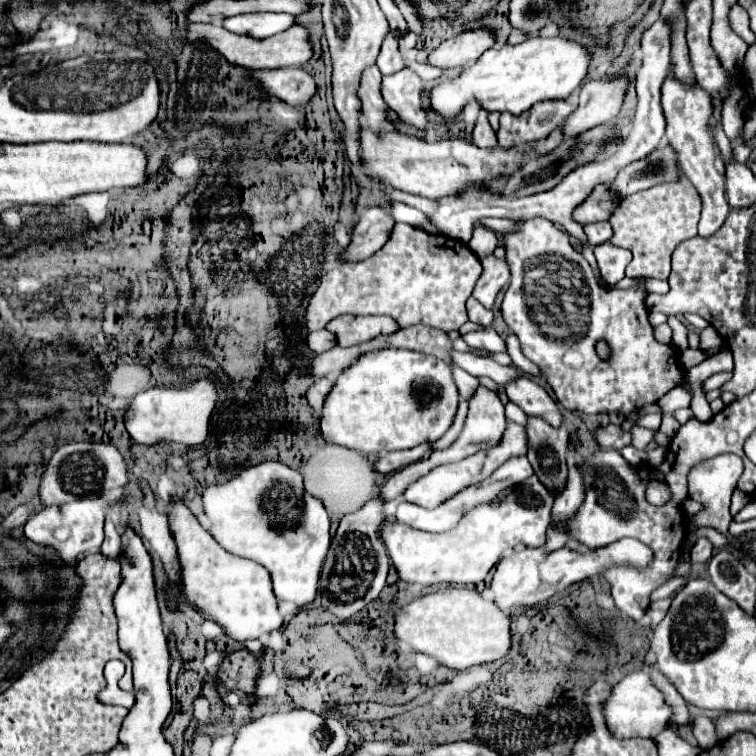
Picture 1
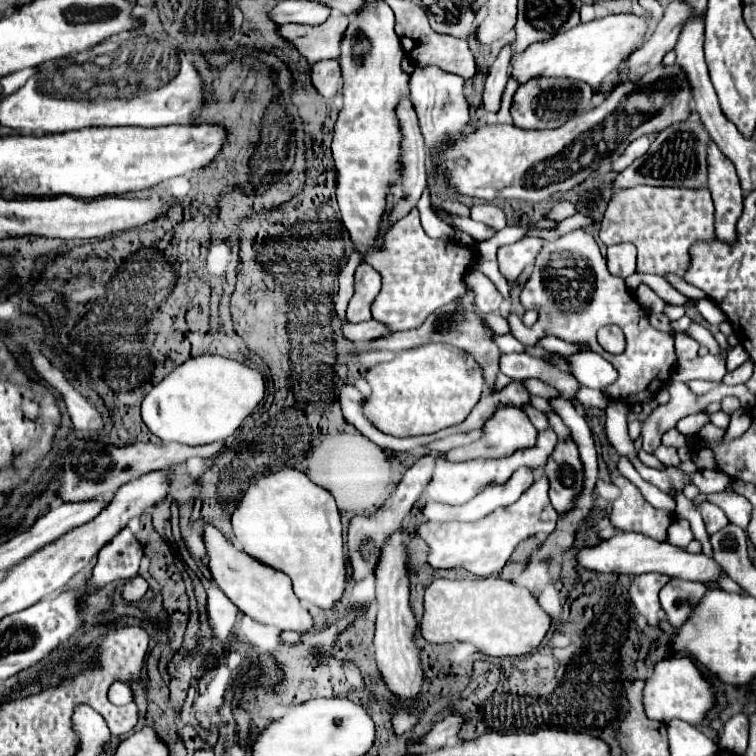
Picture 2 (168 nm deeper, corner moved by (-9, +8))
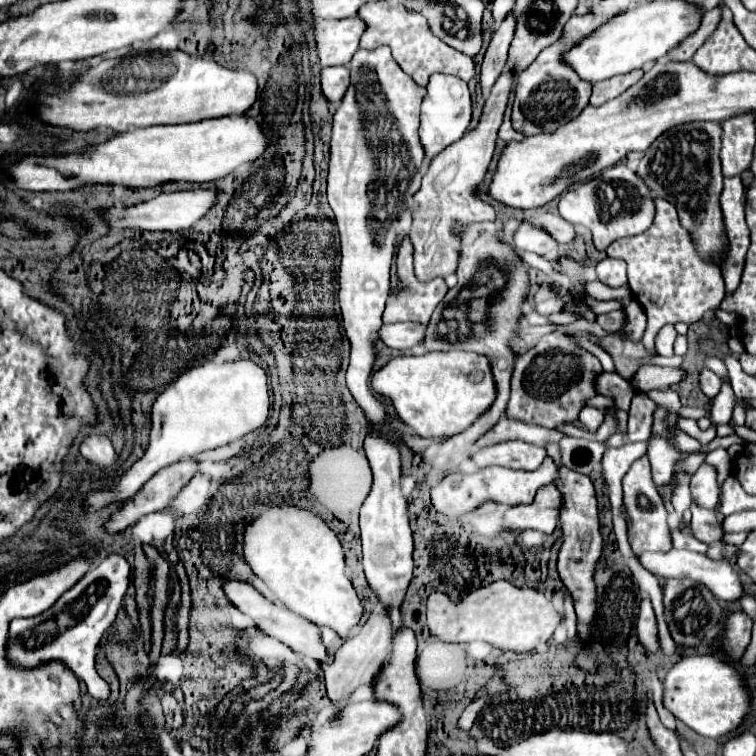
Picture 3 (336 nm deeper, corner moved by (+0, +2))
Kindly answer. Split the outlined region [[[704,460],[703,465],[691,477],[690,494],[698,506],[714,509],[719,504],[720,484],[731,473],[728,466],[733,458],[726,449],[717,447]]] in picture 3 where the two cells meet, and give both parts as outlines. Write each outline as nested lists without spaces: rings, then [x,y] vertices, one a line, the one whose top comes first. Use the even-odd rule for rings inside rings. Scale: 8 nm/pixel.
[[[717,447],[717,449],[713,449],[709,452],[704,460],[704,463],[710,463],[710,465],[715,466],[718,472],[718,482],[719,484],[722,484],[726,477],[731,473],[728,466],[733,458],[729,456],[726,449]]]
[[[710,463],[702,464],[691,477],[690,494],[693,502],[698,506],[714,509],[718,506],[718,497],[720,497],[718,472],[715,466]]]

